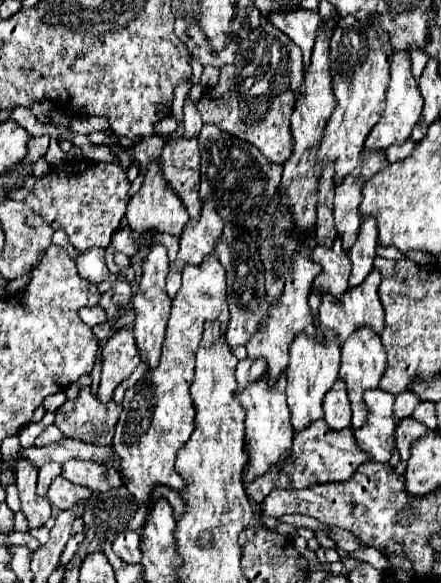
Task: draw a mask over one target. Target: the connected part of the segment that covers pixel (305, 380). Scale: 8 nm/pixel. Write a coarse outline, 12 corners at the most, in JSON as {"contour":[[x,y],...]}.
{"contour":[[298,335],[290,345],[286,395],[302,431],[324,417],[338,379],[340,343]]}

